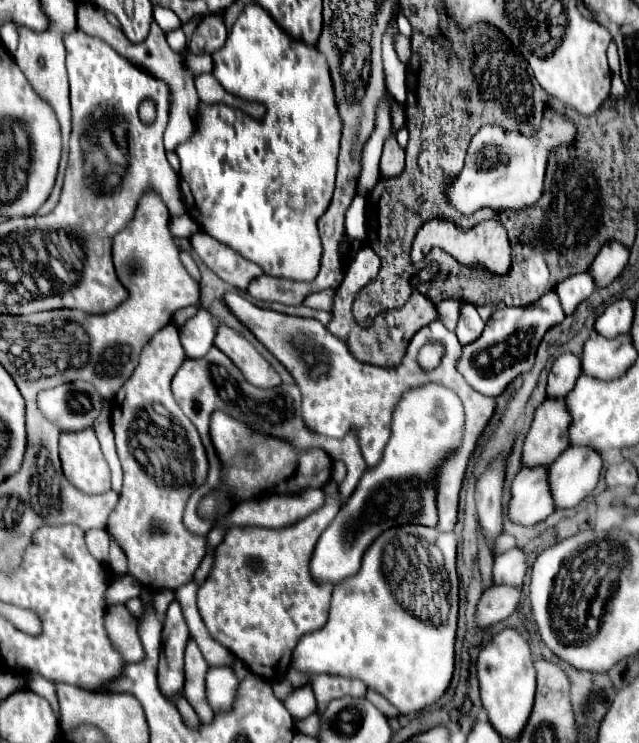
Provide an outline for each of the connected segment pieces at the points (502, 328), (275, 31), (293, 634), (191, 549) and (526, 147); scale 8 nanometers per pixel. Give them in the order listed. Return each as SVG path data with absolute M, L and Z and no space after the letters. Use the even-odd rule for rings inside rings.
M554 292L544 294L538 302L530 304L530 306L498 308L492 312L492 316L486 322L486 328L484 328L482 336L476 340L476 344L464 346L462 364L458 364L458 368L474 390L478 390L480 394L486 394L486 396L498 396L508 388L508 384L514 378L524 376L532 370L538 344L542 342L544 334L550 328L554 328L556 324L560 324L562 320L564 320L564 312L562 312Z
M252 2L244 8L244 12L238 16L236 24L232 26L232 38L228 34L226 44L218 52L214 52L212 58L214 58L214 72L212 74L218 78L218 82L224 89L242 99L262 103L266 107L266 116L264 116L264 120L254 120L254 118L246 116L244 112L238 112L234 108L226 108L224 104L214 104L214 106L202 104L202 120L198 120L198 132L194 132L194 140L190 140L186 144L180 144L178 150L176 150L176 154L182 162L180 190L182 190L184 204L201 230L206 234L210 234L212 238L216 238L218 242L230 246L238 254L242 254L246 260L258 264L266 274L270 274L270 272L288 272L288 274L270 274L270 276L288 276L290 280L308 280L310 282L318 276L318 270L320 270L322 240L320 240L320 234L318 234L318 220L326 212L326 208L332 200L334 178L336 178L336 160L338 160L340 136L342 136L342 118L338 114L338 106L336 106L336 98L334 98L334 86L332 86L326 56L316 46L308 46L300 40L290 38L260 4Z
M330 480L324 488L322 488L322 492L324 492L324 504L316 510L316 512L312 512L310 516L306 516L306 518L302 518L302 520L298 520L296 524L292 524L292 526L286 526L286 528L258 528L258 526L234 526L232 530L228 530L226 532L226 538L224 538L224 542L216 548L216 556L214 556L214 566L212 566L212 572L210 572L210 576L206 578L206 582L198 588L198 612L200 612L200 616L202 618L208 618L208 620L204 620L204 624L206 624L206 628L208 628L208 632L210 632L210 636L218 642L218 644L222 644L224 648L228 648L236 658L240 658L244 664L248 664L248 668L254 672L254 674L260 674L262 678L266 678L262 672L260 672L260 666L266 666L268 670L272 670L274 674L286 674L286 670L288 670L288 666L290 666L290 656L292 656L292 650L296 648L296 644L298 644L298 640L304 636L304 634L308 634L308 632L316 632L316 630L320 630L326 622L328 622L328 608L330 608L330 596L332 596L332 584L330 582L316 582L314 578L312 578L312 574L310 574L310 558L312 558L312 552L314 552L314 546L316 546L316 542L318 542L318 538L320 538L320 534L324 532L324 528L334 520L334 516L338 514L338 510L340 510L340 506L342 506L342 502L340 502L340 496L338 496L338 484L334 482L334 480Z
M168 324L168 326L158 331L143 348L140 355L140 364L136 366L136 370L134 370L132 376L126 380L126 384L120 388L120 396L116 394L114 400L112 400L112 428L115 437L118 437L118 440L116 440L116 452L118 452L118 458L120 458L120 462L122 462L124 484L122 484L122 490L120 490L120 500L118 500L118 504L114 506L114 510L112 510L110 518L108 518L108 528L106 528L106 530L108 530L108 534L112 534L112 538L118 542L118 546L124 550L124 554L126 554L126 558L128 558L128 572L134 574L142 584L146 584L146 586L150 586L150 588L170 588L170 590L176 590L176 588L180 588L182 584L192 582L192 580L194 580L194 572L198 570L198 566L200 566L200 562L202 562L202 558L204 558L204 554L206 554L206 536L200 536L200 534L194 534L194 532L186 530L186 526L184 526L184 522L182 522L184 506L186 506L190 494L192 494L198 486L202 486L202 484L206 482L206 476L208 476L208 458L206 458L206 450L204 450L204 446L202 446L202 442L200 442L200 436L198 436L194 424L184 416L184 412L182 412L178 404L176 404L172 390L170 390L170 382L172 382L174 374L178 372L178 368L184 364L184 360L186 360L186 352L184 352L184 348L182 348L182 344L180 344L178 328L173 324ZM152 520L158 520L158 522L166 524L166 532L164 532L164 534L150 534L146 528L150 528Z
M546 108L542 126L534 136L522 136L512 130L488 124L472 138L462 174L448 186L448 200L462 214L474 214L480 208L528 208L542 194L544 172L554 148L574 144L574 124L554 108Z

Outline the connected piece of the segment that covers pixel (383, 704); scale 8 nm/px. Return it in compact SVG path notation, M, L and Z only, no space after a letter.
M368 690L368 694L366 694L366 698L380 710L380 712L384 712L388 718L398 718L400 716L400 712L390 704L390 702L386 702L378 692L374 692L374 690Z

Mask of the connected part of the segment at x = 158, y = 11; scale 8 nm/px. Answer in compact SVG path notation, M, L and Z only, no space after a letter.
M154 8L154 20L158 22L158 26L164 32L170 32L170 30L174 30L174 28L180 26L180 20L174 16L174 12L170 12L166 8Z

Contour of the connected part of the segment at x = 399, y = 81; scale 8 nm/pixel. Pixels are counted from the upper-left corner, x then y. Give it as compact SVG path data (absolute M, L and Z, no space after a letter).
M392 20L392 26L386 30L384 42L382 42L382 54L384 54L384 74L386 74L386 86L388 92L392 94L392 98L400 104L406 102L406 86L404 86L404 72L406 72L406 64L402 64L398 60L398 54L394 52L394 42L392 42L392 34L398 32L396 28L396 20Z

